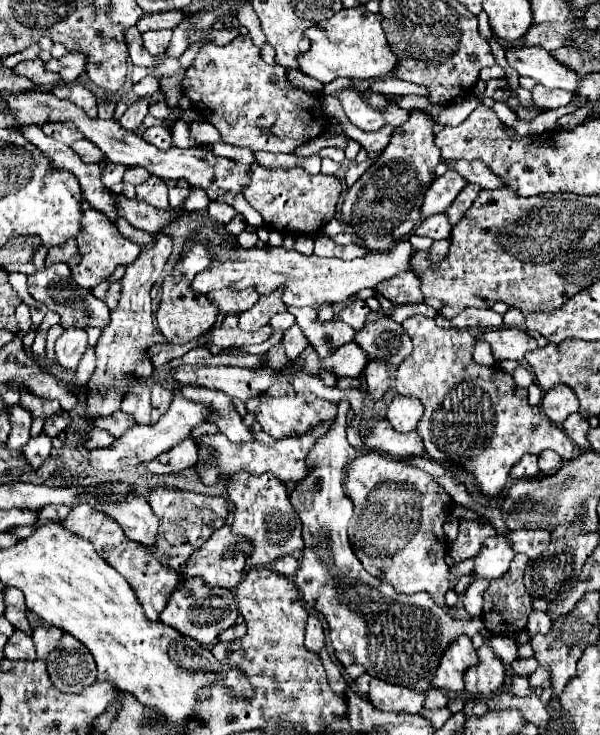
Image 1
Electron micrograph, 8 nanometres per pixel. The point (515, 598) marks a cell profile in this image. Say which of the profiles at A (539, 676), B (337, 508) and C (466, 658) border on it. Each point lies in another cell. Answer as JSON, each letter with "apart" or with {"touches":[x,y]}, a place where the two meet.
{"A":"apart","B":{"touches":[483,622]},"C":"apart"}

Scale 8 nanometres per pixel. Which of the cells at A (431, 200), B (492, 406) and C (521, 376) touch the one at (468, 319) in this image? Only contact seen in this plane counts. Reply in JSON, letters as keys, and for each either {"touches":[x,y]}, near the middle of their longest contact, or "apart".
{"A":"apart","B":{"touches":[462,328]},"C":"apart"}

